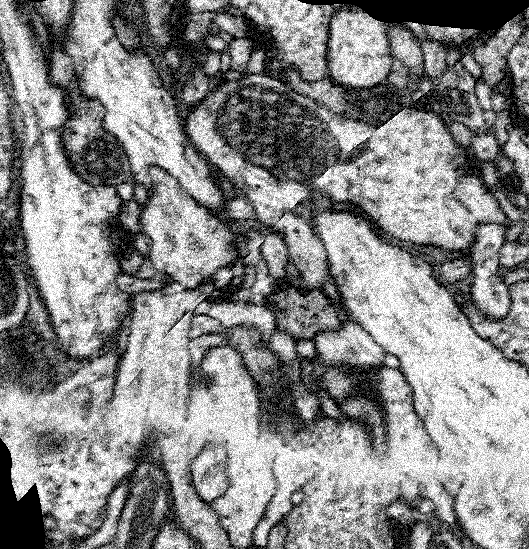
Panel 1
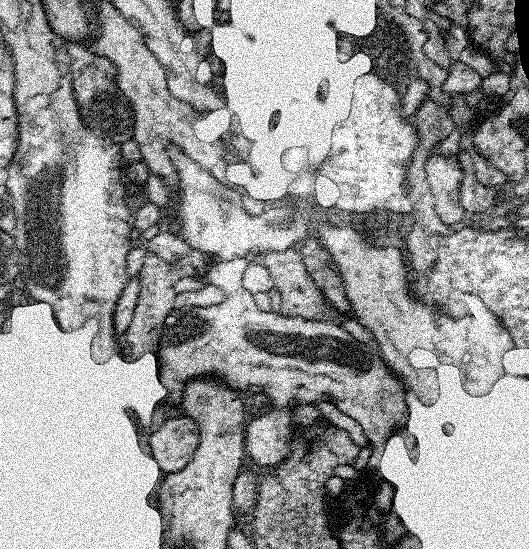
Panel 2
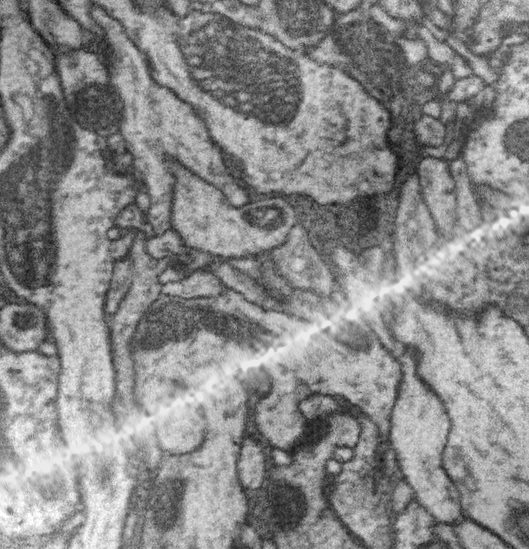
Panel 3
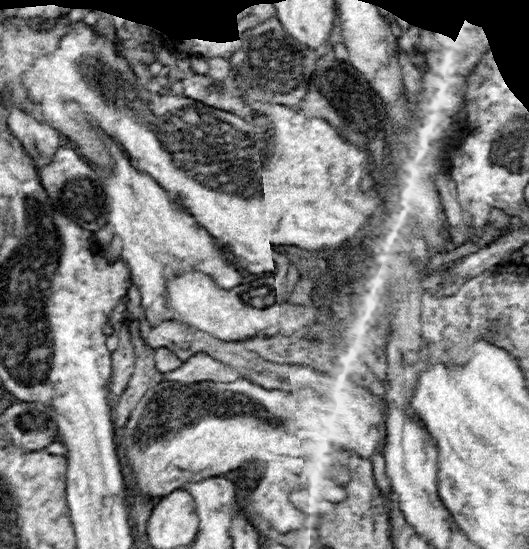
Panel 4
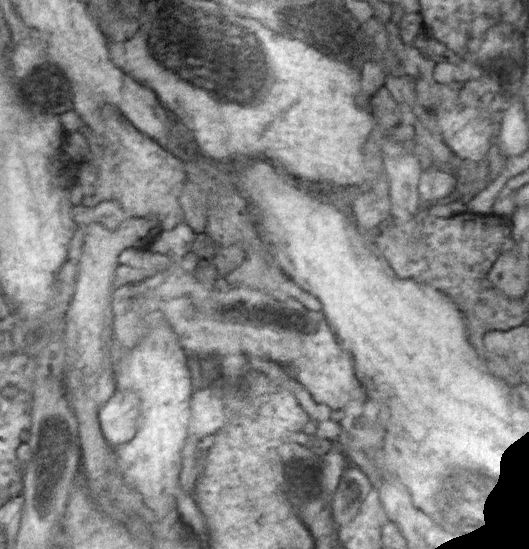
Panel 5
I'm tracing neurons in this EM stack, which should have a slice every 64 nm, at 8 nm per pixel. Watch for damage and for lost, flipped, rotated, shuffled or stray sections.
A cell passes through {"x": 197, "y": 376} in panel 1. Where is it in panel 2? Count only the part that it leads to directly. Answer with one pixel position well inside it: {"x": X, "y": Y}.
{"x": 195, "y": 506}

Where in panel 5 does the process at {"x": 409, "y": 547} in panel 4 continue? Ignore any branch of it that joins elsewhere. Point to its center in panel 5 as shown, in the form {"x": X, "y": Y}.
{"x": 362, "y": 538}

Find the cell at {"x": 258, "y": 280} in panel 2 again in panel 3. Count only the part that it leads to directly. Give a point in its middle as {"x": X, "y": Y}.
{"x": 247, "y": 266}

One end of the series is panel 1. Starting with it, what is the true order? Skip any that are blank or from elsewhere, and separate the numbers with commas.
1, 5, 2, 3, 4

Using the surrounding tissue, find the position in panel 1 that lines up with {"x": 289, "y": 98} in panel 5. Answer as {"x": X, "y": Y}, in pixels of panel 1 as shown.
{"x": 375, "y": 154}

